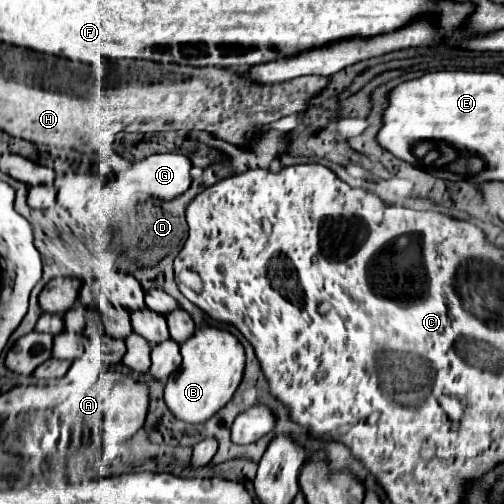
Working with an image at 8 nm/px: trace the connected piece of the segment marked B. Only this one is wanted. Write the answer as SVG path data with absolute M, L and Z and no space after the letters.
M204 327L198 329L184 345L180 345L180 353L182 365L176 373L170 375L166 383L164 401L174 417L178 417L180 421L192 425L206 423L214 413L218 413L218 409L222 409L232 399L236 387L240 385L244 373L244 347L228 331Z

